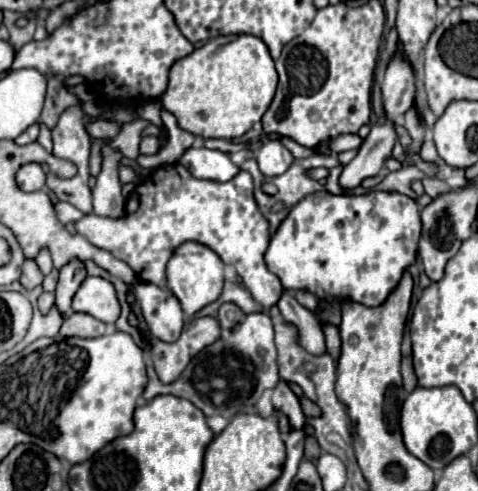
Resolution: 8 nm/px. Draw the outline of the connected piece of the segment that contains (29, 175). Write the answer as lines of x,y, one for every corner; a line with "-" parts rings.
25,164
17,172
17,186
23,192
35,192
45,188
45,172
39,164

